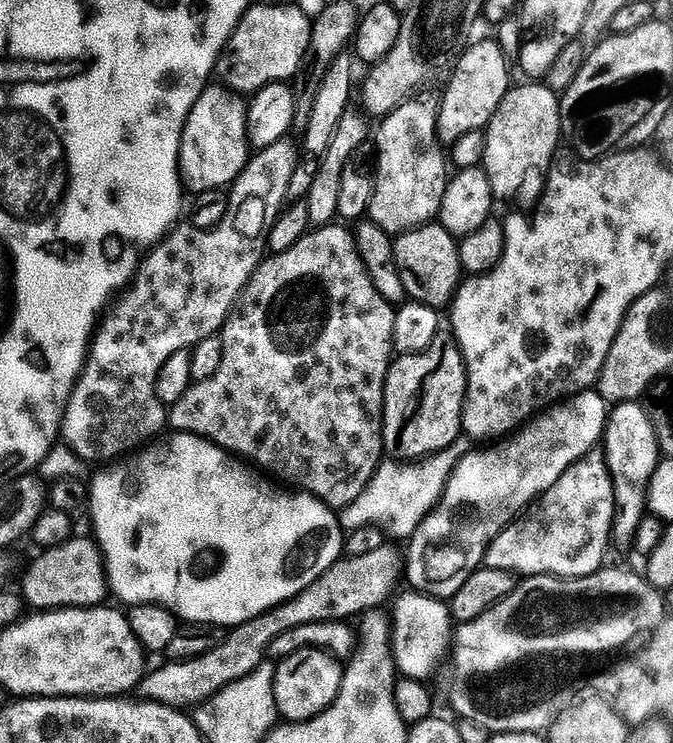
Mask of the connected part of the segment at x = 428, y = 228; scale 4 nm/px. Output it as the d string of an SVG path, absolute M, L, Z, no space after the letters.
M433 222L395 237L394 247L396 269L405 293L417 304L428 304L437 310L447 309L462 283L457 237L451 236L438 222Z

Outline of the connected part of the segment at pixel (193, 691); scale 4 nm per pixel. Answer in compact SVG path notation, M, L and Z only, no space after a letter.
M385 542L380 549L371 551L365 557L337 560L333 568L326 569L313 584L306 586L306 590L294 598L282 602L269 612L235 625L225 635L224 641L204 656L193 660L164 662L161 668L153 672L151 669L140 681L139 699L177 710L195 710L217 696L223 688L246 678L265 663L270 642L274 642L278 634L286 634L286 630L298 630L298 626L306 626L308 623L348 622L352 620L351 616L359 617L384 606L380 604L386 603L388 599L391 601L397 595L396 587L400 580L402 584L406 572L406 560L401 549L399 552L391 543Z

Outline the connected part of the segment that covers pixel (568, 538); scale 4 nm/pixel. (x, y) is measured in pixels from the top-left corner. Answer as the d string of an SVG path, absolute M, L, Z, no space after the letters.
M593 450L587 452L581 460L574 462L550 490L531 505L523 514L517 516L515 522L504 528L488 543L484 555L483 567L494 570L506 570L527 578L544 575L557 578L590 576L605 567L604 551L610 548L612 538L612 520L616 517L616 503L614 502L614 486L612 475L608 469L608 459L603 451Z

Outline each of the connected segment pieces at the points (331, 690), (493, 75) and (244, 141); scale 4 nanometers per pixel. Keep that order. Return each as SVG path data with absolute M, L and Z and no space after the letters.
M303 648L275 665L274 702L276 711L285 721L304 724L321 716L336 701L344 681L345 665L323 648Z
M496 38L469 43L460 53L454 67L452 77L448 80L444 92L440 96L438 110L438 138L441 145L451 146L462 138L462 134L479 132L487 129L488 123L494 118L498 106L502 106L502 98L506 98L514 80L508 73L510 59L501 50Z
M209 86L198 102L194 102L180 139L180 179L189 193L227 189L230 181L234 182L247 168L250 159L248 106L249 101L241 93L227 86Z

